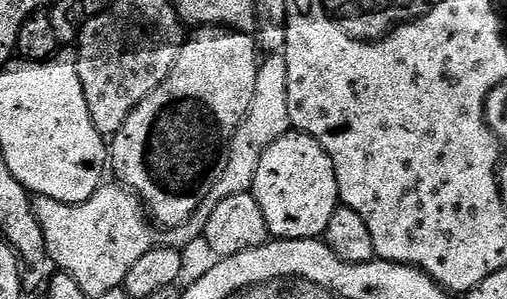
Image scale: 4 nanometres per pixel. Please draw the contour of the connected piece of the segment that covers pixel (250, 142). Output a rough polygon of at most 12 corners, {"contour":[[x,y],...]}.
{"contour":[[260,60],[227,170],[168,246],[185,249],[219,201],[252,192],[263,153],[290,134],[287,61]]}

